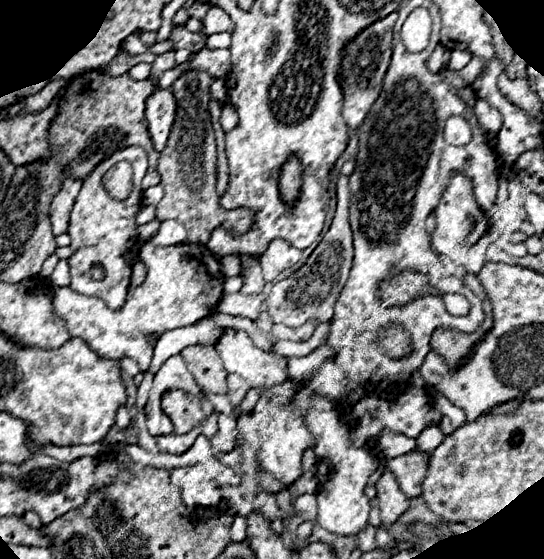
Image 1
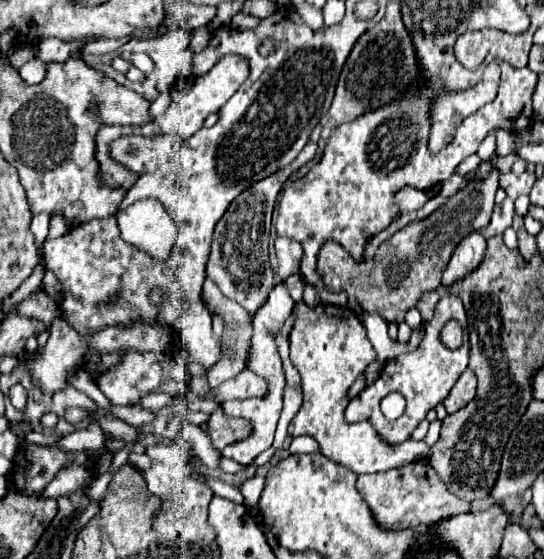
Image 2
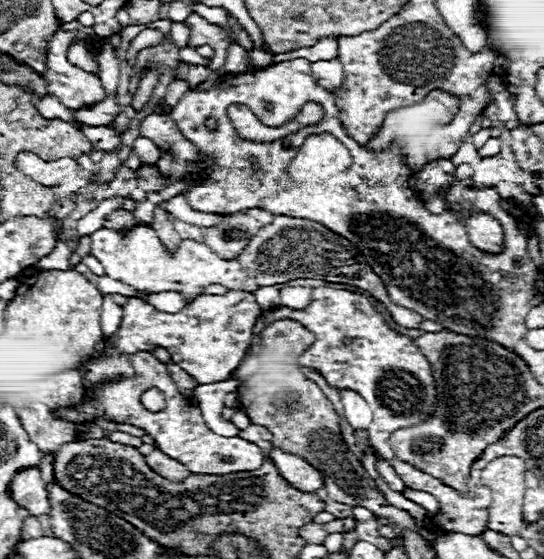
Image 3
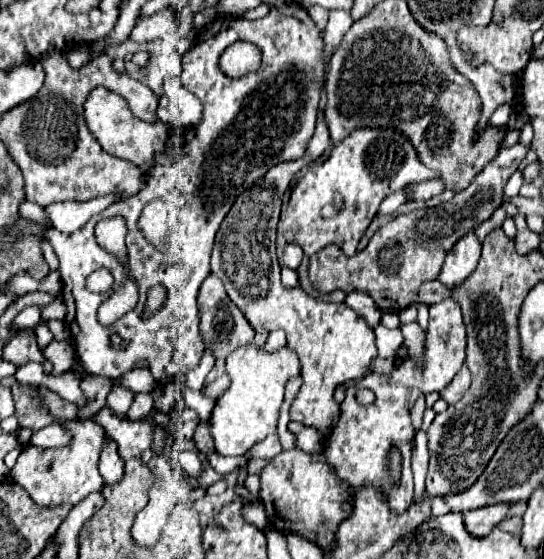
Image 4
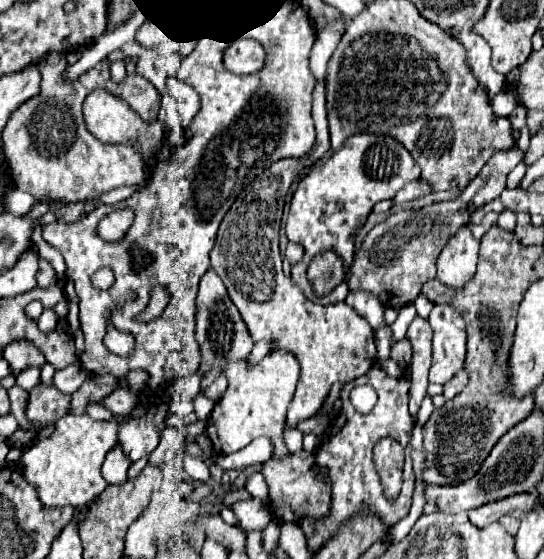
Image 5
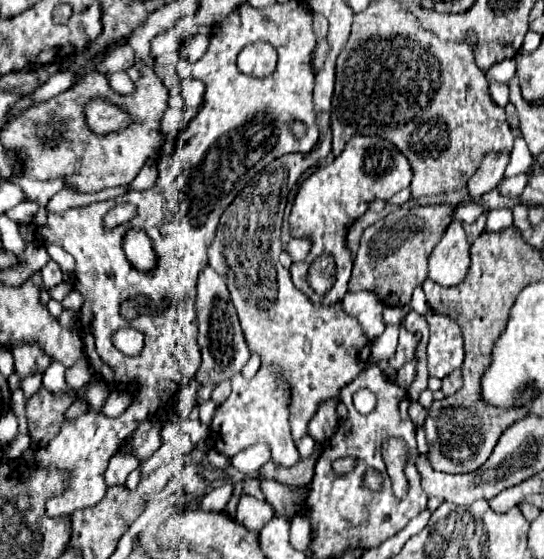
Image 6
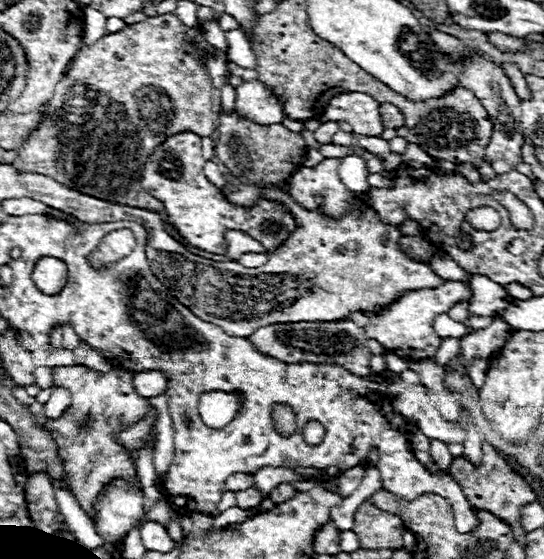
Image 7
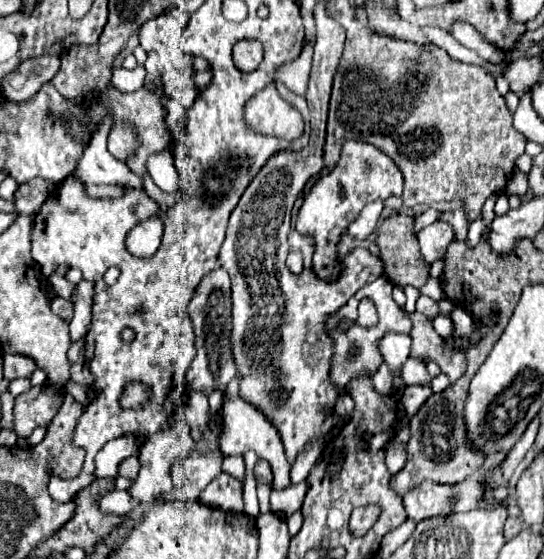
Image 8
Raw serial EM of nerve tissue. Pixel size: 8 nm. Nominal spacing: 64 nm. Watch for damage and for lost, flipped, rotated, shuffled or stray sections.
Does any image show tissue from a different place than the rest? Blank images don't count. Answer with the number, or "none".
none

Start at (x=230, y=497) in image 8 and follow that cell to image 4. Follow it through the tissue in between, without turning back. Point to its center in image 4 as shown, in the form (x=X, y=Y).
(x=256, y=515)

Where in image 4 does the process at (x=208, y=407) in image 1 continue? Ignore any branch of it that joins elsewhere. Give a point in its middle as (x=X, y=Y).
(x=203, y=437)

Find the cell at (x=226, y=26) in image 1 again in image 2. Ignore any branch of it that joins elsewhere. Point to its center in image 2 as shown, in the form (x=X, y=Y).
(x=505, y=140)

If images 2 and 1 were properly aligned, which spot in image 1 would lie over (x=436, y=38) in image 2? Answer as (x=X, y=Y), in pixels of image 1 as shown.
(x=344, y=0)

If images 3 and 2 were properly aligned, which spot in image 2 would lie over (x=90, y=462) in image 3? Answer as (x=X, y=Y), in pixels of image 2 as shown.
(x=455, y=462)

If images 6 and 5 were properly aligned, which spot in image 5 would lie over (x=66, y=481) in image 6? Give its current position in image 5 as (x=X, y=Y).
(x=64, y=476)

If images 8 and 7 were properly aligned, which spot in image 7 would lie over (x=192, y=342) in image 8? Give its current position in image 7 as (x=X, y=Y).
(x=326, y=366)

